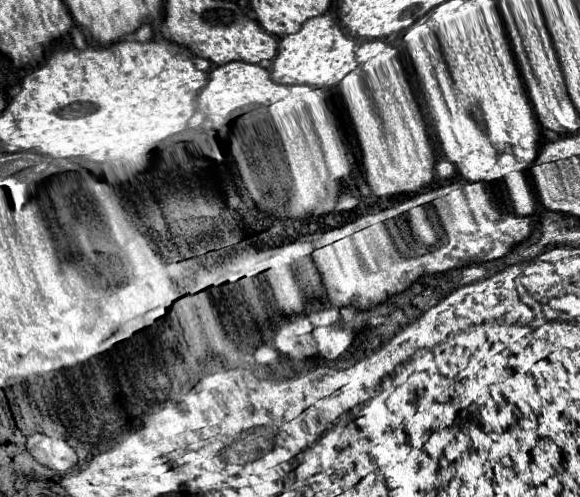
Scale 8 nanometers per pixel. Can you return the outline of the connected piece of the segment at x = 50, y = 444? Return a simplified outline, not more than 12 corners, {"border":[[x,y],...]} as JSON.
{"border":[[44,433],[26,439],[30,455],[52,471],[78,463],[64,439]]}

